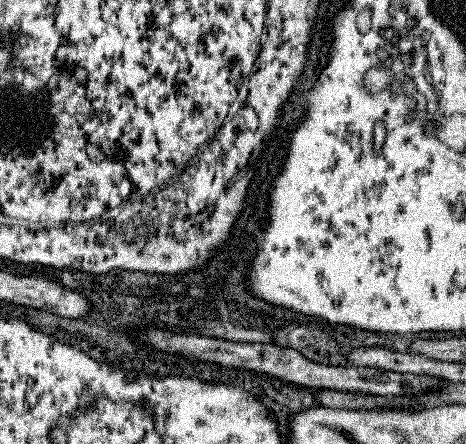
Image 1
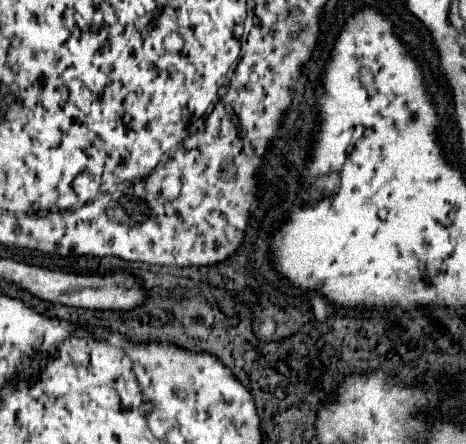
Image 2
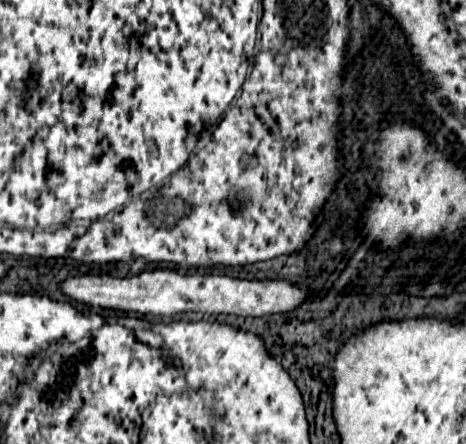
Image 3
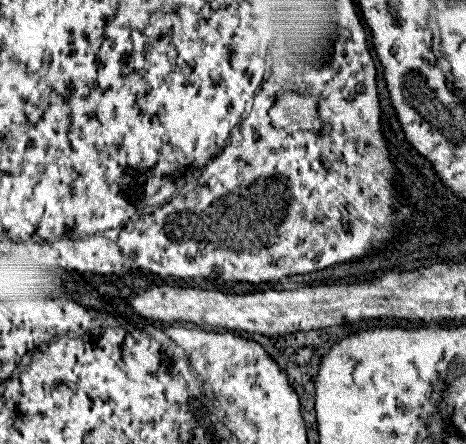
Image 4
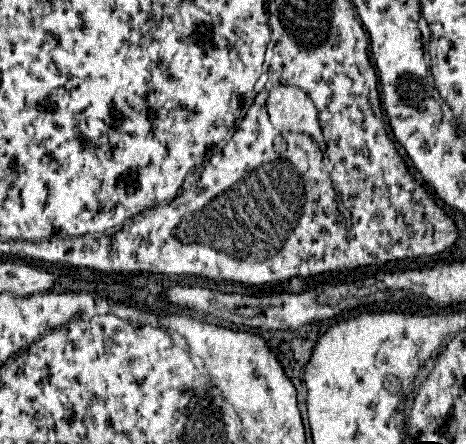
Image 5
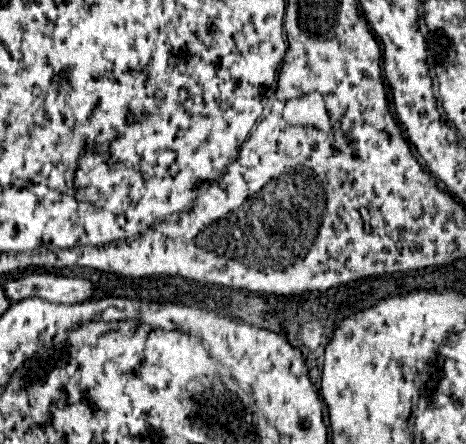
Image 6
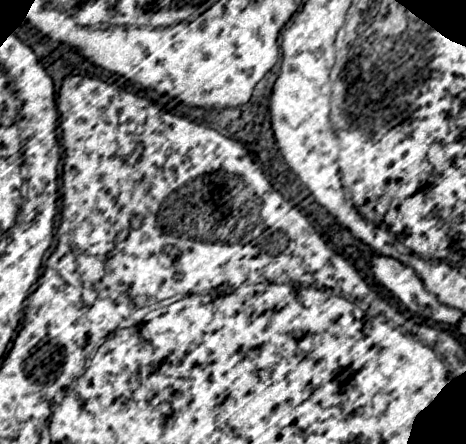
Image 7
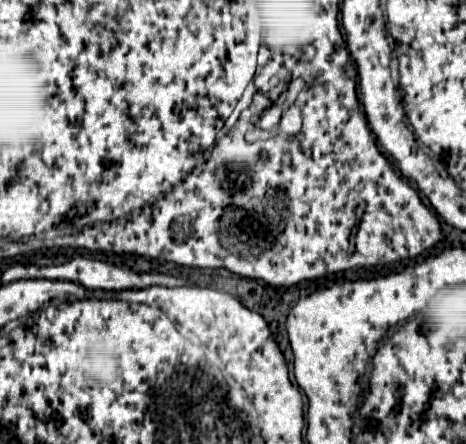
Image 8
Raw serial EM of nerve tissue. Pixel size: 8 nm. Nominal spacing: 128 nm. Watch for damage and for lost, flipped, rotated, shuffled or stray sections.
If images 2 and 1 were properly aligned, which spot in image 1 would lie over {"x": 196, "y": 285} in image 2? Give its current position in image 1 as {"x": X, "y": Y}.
{"x": 225, "y": 299}

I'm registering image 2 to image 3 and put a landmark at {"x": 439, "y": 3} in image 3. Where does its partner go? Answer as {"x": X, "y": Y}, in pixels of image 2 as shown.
{"x": 431, "y": 22}

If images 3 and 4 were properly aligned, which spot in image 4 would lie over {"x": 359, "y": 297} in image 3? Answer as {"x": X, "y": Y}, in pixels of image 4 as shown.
{"x": 359, "y": 318}

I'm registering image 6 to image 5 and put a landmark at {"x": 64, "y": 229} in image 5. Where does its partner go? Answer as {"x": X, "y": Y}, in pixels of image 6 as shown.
{"x": 83, "y": 240}

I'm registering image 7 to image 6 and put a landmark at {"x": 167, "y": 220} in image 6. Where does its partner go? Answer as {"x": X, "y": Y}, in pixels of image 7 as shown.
{"x": 294, "y": 281}

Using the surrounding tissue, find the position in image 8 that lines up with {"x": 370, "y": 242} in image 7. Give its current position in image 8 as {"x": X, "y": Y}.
{"x": 111, "y": 288}

